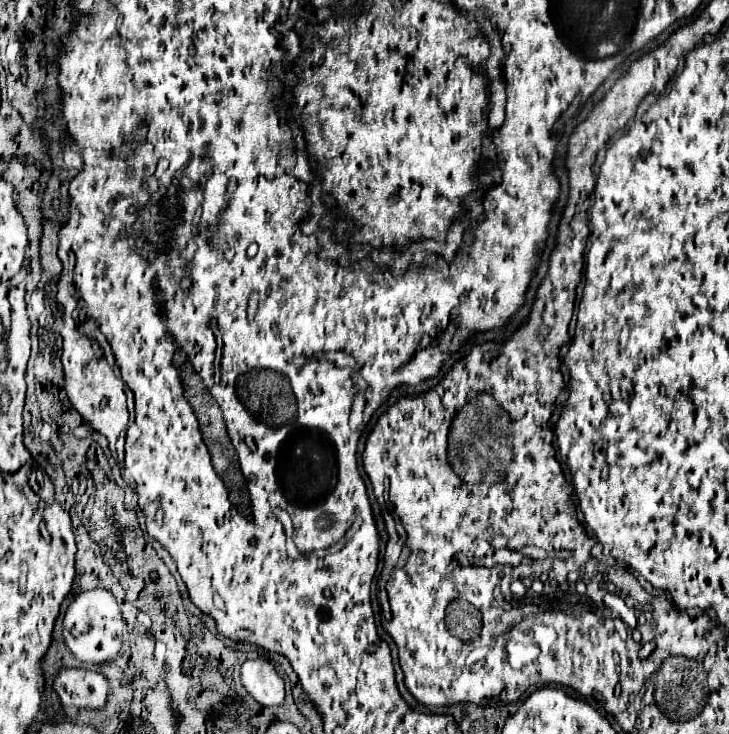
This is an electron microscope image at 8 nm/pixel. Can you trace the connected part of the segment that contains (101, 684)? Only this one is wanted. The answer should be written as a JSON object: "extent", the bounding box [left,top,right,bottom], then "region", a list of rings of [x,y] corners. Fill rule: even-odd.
{"extent":[53,668,109,708],"region":[[[61,668],[53,686],[61,704],[75,708],[105,708],[109,694],[107,678],[85,668]]]}

